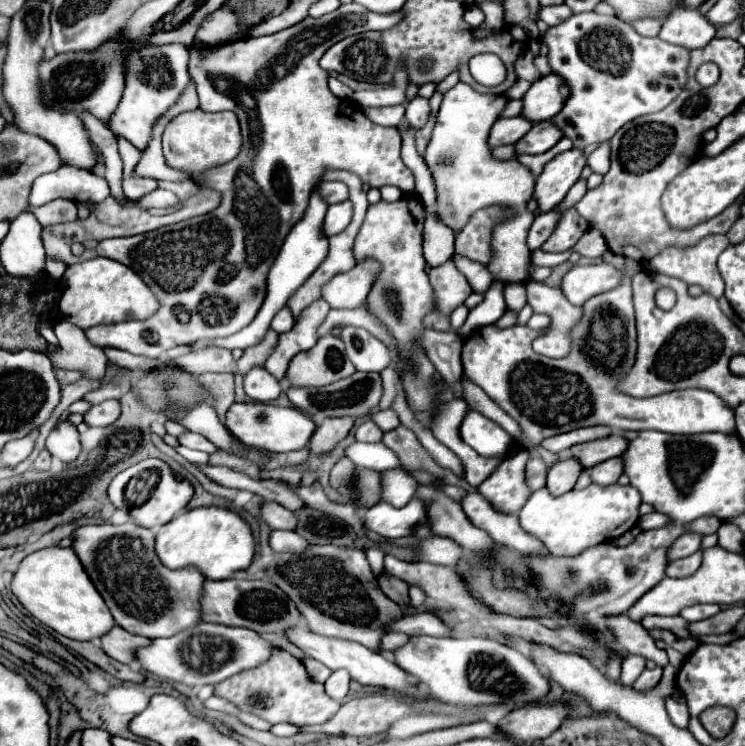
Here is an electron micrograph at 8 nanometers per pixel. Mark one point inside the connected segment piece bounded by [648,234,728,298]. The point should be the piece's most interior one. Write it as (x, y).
(696, 264)

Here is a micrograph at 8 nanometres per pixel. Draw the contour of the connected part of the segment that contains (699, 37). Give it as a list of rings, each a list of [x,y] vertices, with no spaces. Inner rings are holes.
[[[676,8],[664,20],[664,26],[658,36],[668,44],[696,50],[704,48],[716,36],[716,28],[700,14],[700,10]]]

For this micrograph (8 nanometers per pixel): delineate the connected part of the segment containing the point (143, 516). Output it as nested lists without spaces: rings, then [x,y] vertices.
[[[148,458],[128,470],[156,470],[160,476],[158,484],[150,492],[150,498],[142,506],[126,506],[134,522],[144,528],[164,526],[174,520],[176,514],[188,506],[194,494],[192,484],[188,480],[178,478],[164,460]]]

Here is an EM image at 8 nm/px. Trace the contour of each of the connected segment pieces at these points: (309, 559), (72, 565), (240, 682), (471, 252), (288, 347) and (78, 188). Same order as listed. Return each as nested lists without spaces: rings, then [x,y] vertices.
[[[310,546],[302,556],[282,554],[270,570],[270,580],[280,586],[308,620],[312,632],[330,638],[352,640],[364,644],[370,650],[380,652],[380,642],[386,632],[386,624],[404,616],[402,608],[390,600],[376,584],[370,572],[366,554],[360,550],[336,548],[336,546]]]
[[[50,546],[26,556],[14,574],[12,592],[38,622],[74,640],[94,640],[116,626],[104,598],[70,548]]]
[[[276,650],[276,654],[272,654],[272,658],[268,662],[264,662],[252,670],[244,670],[240,674],[216,684],[214,694],[228,698],[240,710],[258,714],[272,724],[278,724],[278,722],[290,722],[296,726],[322,724],[322,722],[328,722],[340,708],[340,702],[332,700],[324,692],[322,684],[308,680],[302,660],[294,658],[292,654],[288,654],[284,650],[280,650],[280,652]]]
[[[482,208],[474,212],[460,234],[456,234],[456,252],[488,264],[490,260],[490,234],[494,222],[500,218],[500,208]]]
[[[322,298],[312,302],[308,308],[302,310],[300,318],[296,318],[294,328],[286,334],[278,336],[276,350],[266,360],[266,370],[276,376],[278,380],[284,378],[288,362],[302,350],[312,348],[318,342],[318,326],[324,322],[330,306]]]
[[[62,166],[58,172],[42,174],[34,180],[28,204],[42,206],[54,198],[102,202],[108,196],[108,182],[102,176],[74,166]]]

